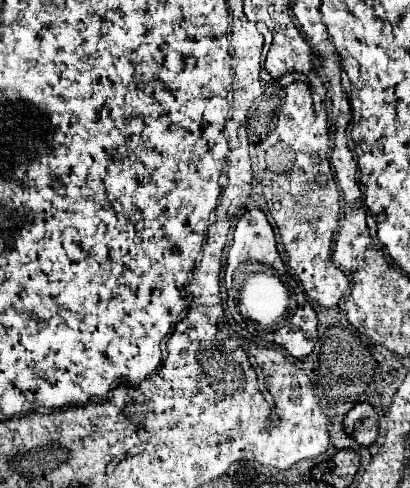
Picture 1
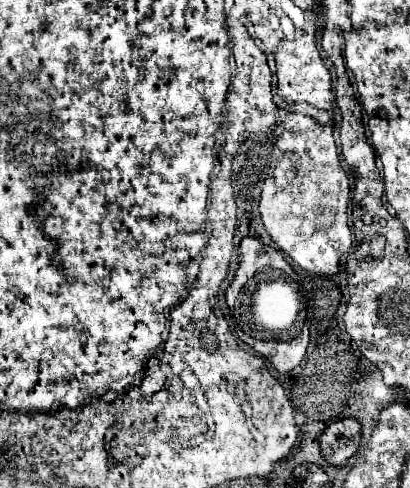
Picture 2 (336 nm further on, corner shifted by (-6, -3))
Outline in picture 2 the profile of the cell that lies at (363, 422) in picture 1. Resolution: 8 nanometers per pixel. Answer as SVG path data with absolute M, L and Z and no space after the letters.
M343 418L327 426L327 430L321 434L321 452L329 460L329 464L341 466L357 454L361 438L361 422L357 418Z

